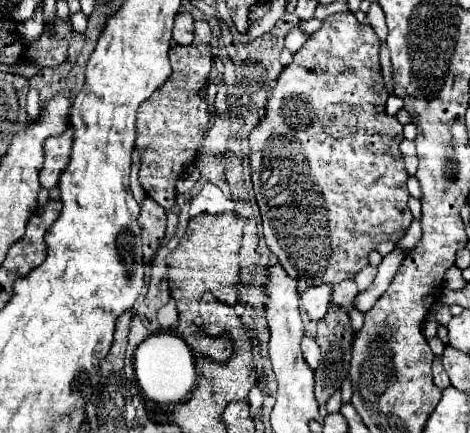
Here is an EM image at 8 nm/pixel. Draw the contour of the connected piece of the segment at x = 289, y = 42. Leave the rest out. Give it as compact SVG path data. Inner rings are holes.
M293 28L293 30L285 36L285 48L295 54L295 52L303 46L305 40L307 40L307 34L303 34L299 28Z

